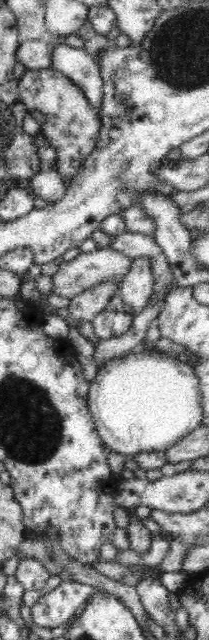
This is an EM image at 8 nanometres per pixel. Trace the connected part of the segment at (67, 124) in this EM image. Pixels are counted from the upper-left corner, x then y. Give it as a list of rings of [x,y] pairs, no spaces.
[[[52,67],[26,70],[18,80],[20,101],[26,105],[26,109],[29,112],[41,111],[46,115],[46,122],[40,129],[41,134],[51,142],[51,146],[55,147],[57,171],[63,178],[70,180],[83,169],[84,161],[99,141],[101,127],[99,113],[88,102],[79,86]]]

